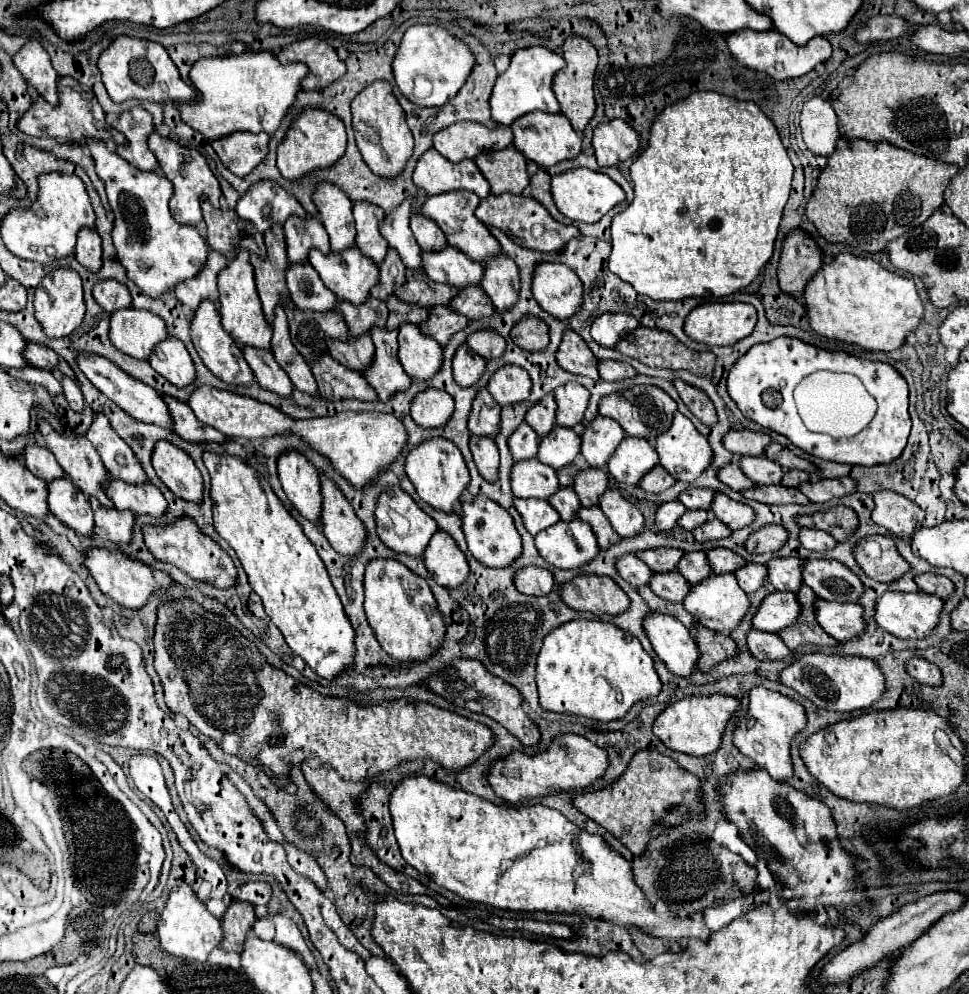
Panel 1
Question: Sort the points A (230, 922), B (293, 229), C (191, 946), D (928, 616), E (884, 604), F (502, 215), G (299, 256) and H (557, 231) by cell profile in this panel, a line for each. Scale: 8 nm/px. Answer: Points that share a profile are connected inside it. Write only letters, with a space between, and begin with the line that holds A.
A
B G
C
D E
F H

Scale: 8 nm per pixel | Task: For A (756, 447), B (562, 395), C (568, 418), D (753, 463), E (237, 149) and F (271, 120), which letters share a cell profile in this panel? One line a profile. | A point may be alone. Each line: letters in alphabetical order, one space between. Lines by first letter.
A
B C
D
E
F

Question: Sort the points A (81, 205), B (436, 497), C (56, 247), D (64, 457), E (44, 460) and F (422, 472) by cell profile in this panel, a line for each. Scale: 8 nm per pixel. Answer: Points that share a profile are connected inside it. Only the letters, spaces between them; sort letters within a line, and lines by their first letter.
A C
B F
D
E

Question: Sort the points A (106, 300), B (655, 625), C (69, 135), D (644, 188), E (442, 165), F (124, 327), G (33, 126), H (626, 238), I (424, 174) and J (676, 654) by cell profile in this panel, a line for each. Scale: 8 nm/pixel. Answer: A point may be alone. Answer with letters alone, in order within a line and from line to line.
A
B J
C G
D H
E I
F

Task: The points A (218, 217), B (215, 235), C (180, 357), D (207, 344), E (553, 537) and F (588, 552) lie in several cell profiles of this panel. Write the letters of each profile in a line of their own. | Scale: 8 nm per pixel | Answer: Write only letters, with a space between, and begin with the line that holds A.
A B
C
D
E F

